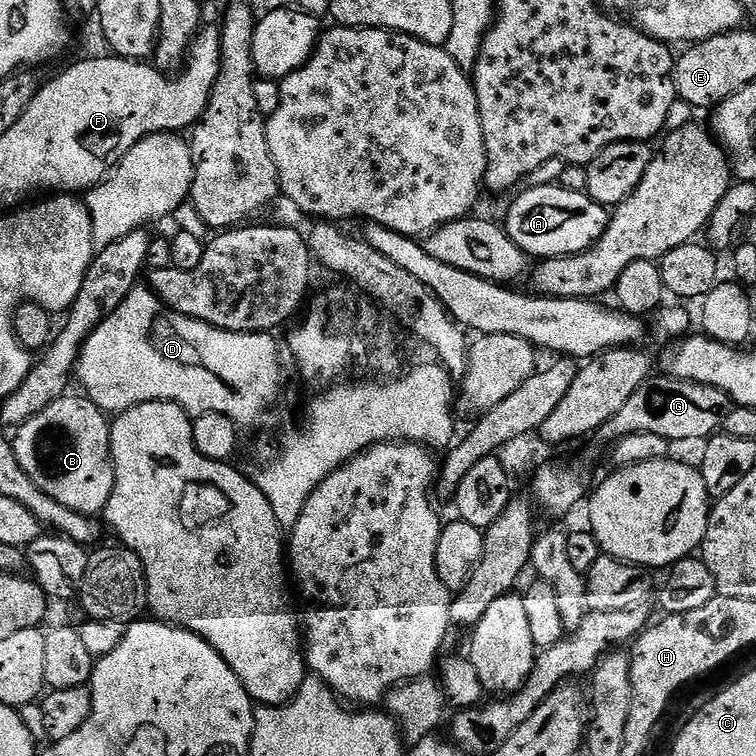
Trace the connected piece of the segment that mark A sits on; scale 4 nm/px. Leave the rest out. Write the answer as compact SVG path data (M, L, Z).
M554 183L528 186L509 206L508 217L502 224L508 236L529 258L553 260L556 256L585 252L602 238L609 219L609 209L590 199L587 192L566 190Z

